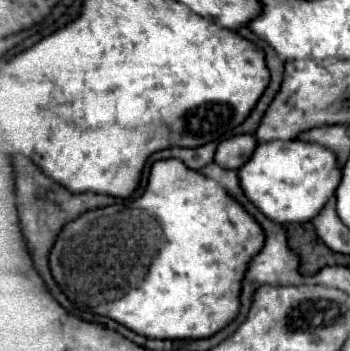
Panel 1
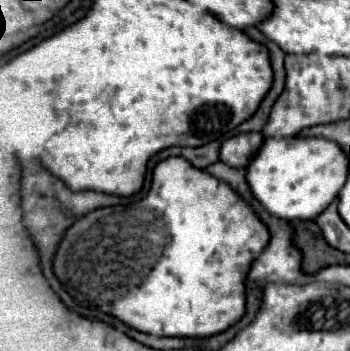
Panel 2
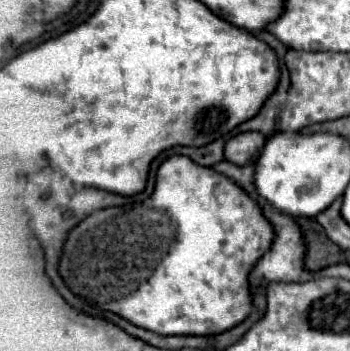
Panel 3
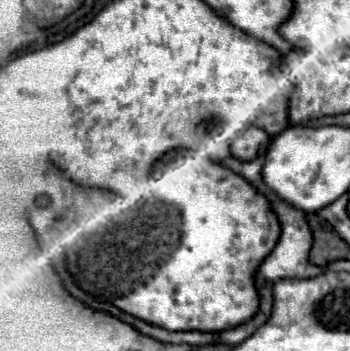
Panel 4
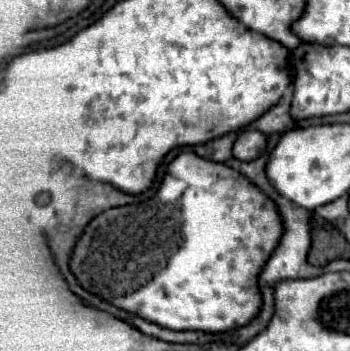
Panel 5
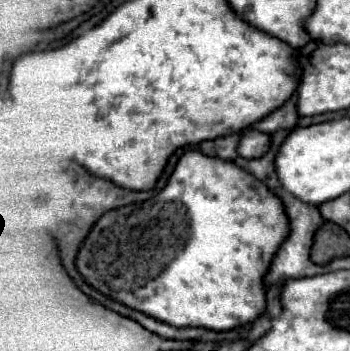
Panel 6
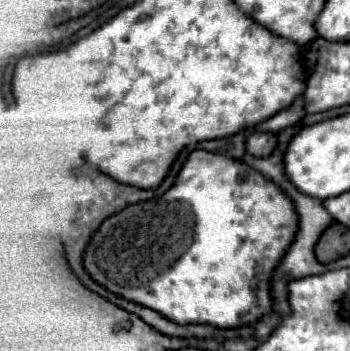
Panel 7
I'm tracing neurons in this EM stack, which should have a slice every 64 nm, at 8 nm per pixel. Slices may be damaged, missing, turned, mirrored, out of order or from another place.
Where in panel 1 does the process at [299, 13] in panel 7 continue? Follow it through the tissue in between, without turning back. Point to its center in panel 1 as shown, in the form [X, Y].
[223, 0]

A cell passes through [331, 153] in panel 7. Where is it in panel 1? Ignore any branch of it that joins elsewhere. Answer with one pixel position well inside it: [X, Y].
[289, 182]

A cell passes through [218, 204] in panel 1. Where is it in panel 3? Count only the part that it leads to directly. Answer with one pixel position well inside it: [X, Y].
[180, 263]

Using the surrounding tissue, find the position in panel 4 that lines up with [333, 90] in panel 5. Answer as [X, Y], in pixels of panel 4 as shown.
[336, 88]

